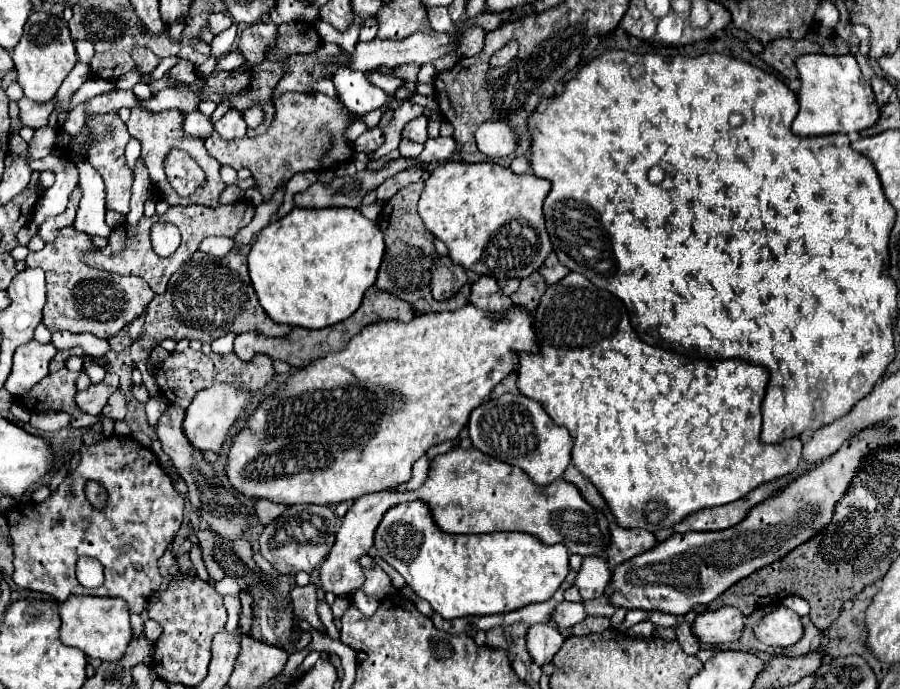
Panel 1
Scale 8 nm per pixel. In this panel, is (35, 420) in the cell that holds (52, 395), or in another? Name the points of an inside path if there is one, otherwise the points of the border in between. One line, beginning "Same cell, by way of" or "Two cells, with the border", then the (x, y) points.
Two cells, with the border (32, 413), (41, 413), (49, 411), (67, 413), (67, 415), (70, 415), (72, 417), (71, 426)

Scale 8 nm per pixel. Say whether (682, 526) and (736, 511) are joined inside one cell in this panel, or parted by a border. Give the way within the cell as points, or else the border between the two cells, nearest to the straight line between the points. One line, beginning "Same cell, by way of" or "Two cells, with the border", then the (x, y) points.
Same cell, by way of (685, 525)

